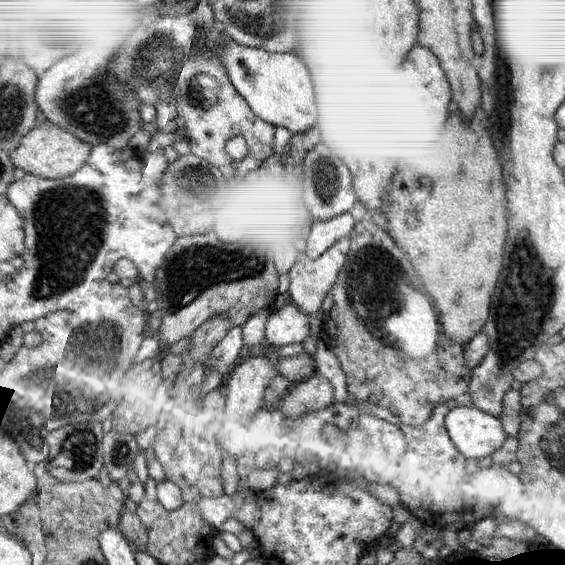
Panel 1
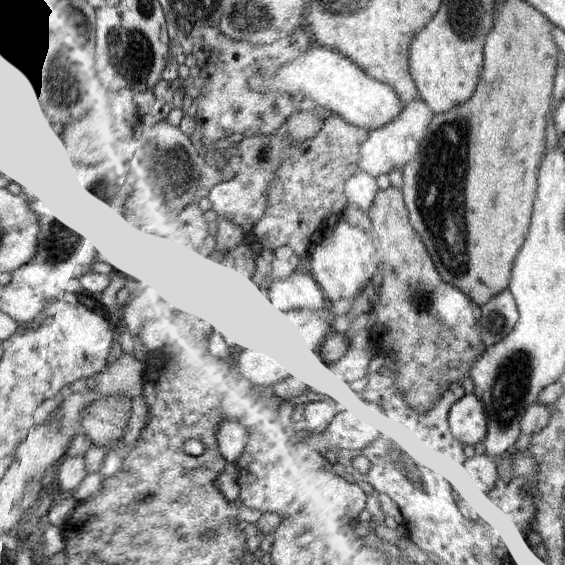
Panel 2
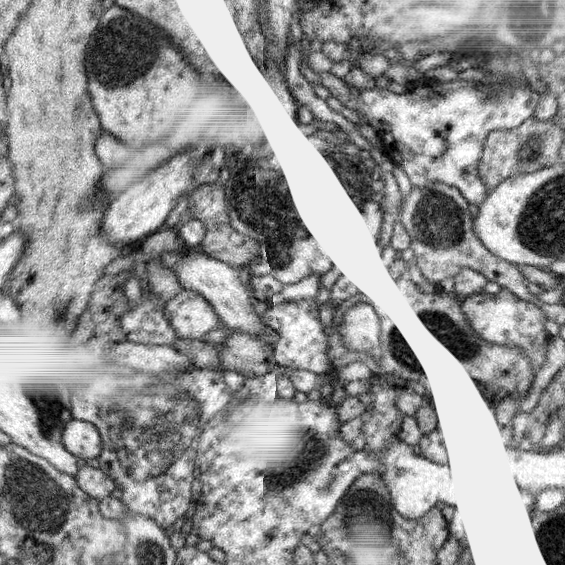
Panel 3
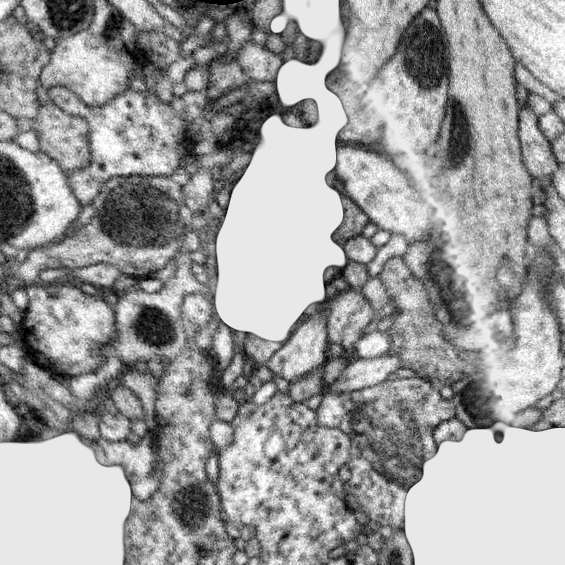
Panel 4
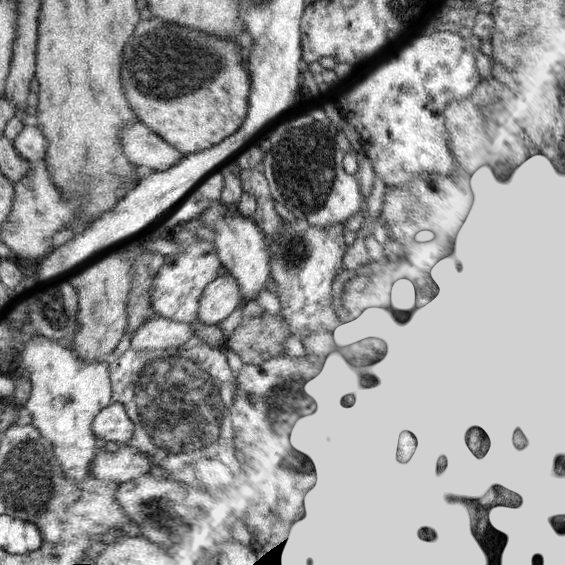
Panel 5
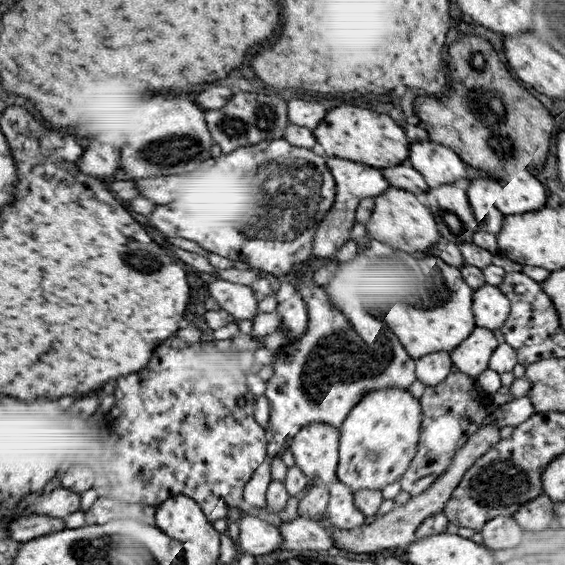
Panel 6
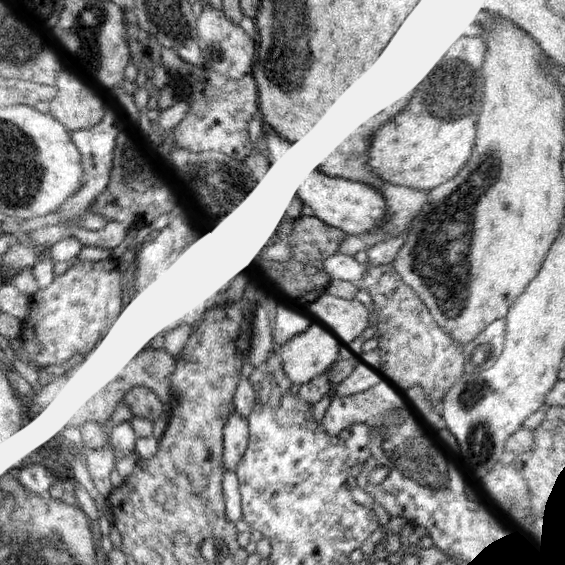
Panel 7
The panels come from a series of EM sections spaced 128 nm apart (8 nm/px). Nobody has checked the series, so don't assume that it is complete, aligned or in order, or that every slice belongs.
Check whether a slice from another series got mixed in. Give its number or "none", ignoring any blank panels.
6

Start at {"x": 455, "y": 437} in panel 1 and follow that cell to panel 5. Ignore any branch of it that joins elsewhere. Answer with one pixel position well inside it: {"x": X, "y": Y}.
{"x": 111, "y": 423}

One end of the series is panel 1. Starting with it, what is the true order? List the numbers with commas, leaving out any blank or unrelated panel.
1, 2, 7, 4, 3, 5

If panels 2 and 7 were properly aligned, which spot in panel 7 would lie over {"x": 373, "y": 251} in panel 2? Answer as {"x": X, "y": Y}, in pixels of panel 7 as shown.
{"x": 363, "y": 307}

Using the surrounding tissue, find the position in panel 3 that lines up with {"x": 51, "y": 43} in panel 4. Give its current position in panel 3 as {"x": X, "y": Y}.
{"x": 547, "y": 52}

